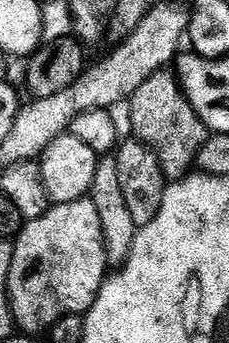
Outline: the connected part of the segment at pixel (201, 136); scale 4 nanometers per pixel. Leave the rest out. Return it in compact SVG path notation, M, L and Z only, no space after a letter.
M168 70L156 73L132 94L128 105L135 134L148 144L158 144L158 157L165 179L181 181L197 163L199 152L212 134L182 92L177 77Z

